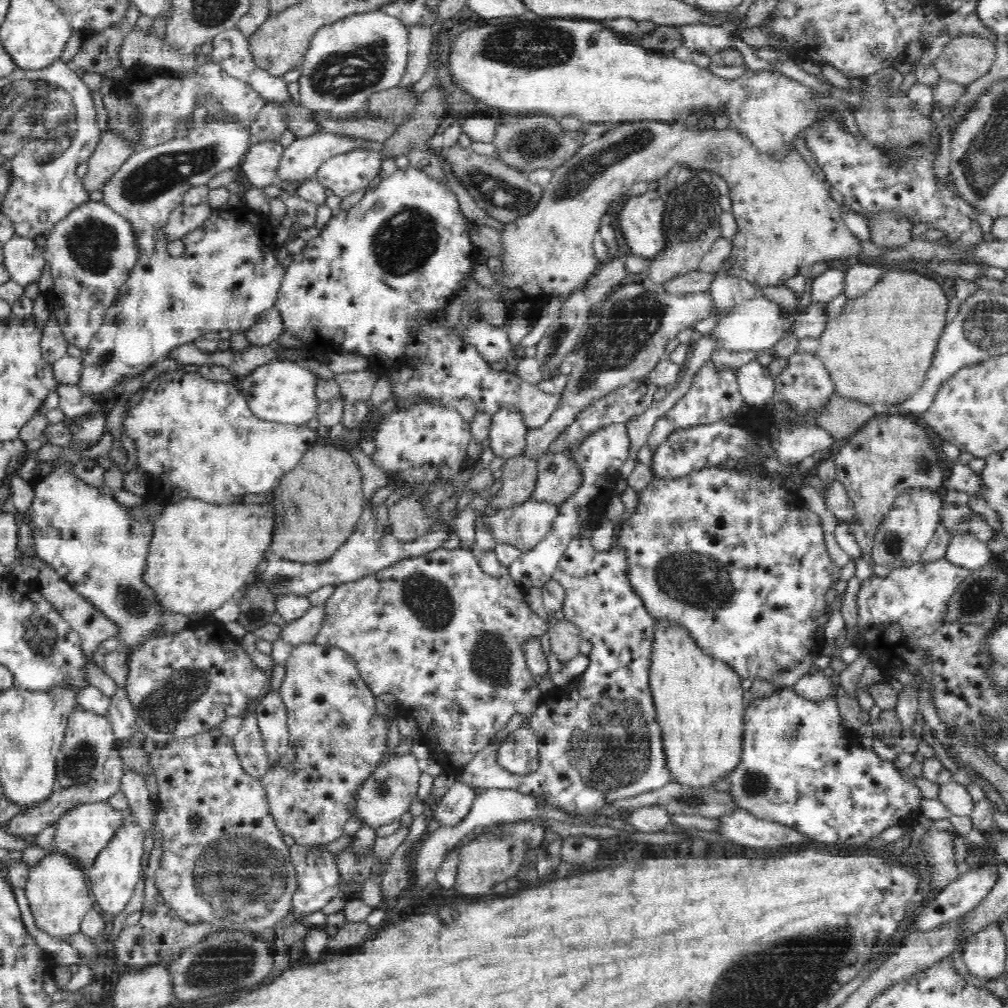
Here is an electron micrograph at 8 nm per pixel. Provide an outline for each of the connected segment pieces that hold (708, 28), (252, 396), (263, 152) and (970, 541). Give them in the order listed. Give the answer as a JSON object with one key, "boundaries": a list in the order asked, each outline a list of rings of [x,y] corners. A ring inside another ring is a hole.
{"boundaries":[[[[706,23],[677,26],[682,44],[692,52],[697,51],[704,55],[713,55],[725,50],[732,44],[730,30]]],[[[290,361],[261,366],[251,375],[240,379],[237,386],[253,416],[259,421],[304,428],[312,418],[317,418],[319,402],[314,393],[316,376],[308,372],[308,369],[298,367]]],[[[262,141],[252,145],[243,162],[245,180],[263,189],[274,184],[277,179],[277,169],[285,147],[276,141]]],[[[970,533],[953,537],[945,556],[952,564],[970,571],[983,569],[995,557],[987,543],[972,537]]]]}

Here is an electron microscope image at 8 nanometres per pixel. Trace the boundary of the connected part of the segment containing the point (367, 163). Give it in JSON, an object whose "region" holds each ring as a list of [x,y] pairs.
{"region":[[[360,148],[354,149],[353,152],[341,154],[331,158],[330,161],[324,161],[322,168],[317,172],[319,184],[324,188],[332,190],[334,195],[344,199],[346,197],[361,196],[370,182],[379,176],[382,161],[378,158],[378,151],[363,151]]]}

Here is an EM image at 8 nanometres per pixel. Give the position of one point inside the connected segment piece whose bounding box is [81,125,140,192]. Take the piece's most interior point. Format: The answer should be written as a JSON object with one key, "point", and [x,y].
{"point":[114,149]}

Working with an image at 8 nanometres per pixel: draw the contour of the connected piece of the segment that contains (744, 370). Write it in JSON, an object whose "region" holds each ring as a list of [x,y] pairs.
{"region":[[[755,360],[735,371],[736,385],[746,410],[769,400],[774,394],[773,377],[767,367]]]}

